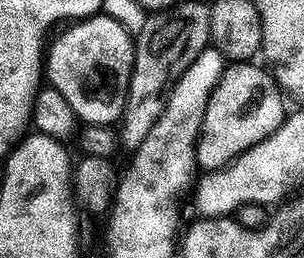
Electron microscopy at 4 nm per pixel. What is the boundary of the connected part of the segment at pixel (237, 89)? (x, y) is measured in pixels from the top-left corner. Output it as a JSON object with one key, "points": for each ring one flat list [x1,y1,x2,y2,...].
{"points":[[234,61,226,65,215,92,211,94,207,112,203,116,201,134,197,137,196,165,202,171,223,168,228,162,247,152,247,148,259,144,259,140,267,140,271,132,285,123,287,109,285,110,286,99,282,88,264,65,253,65,252,61]]}

